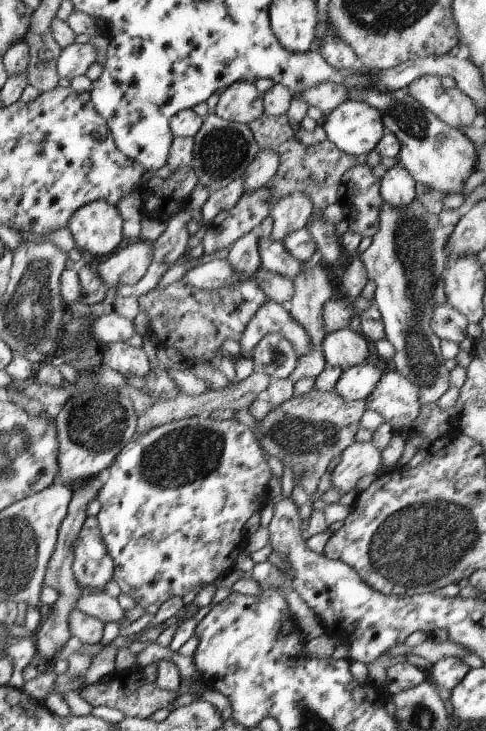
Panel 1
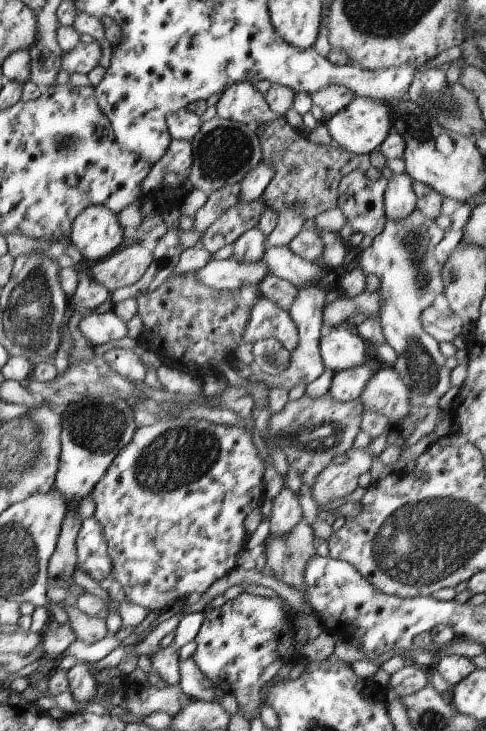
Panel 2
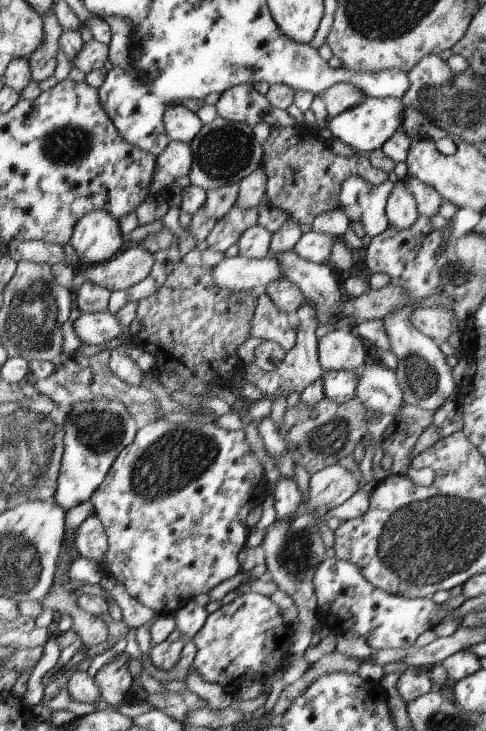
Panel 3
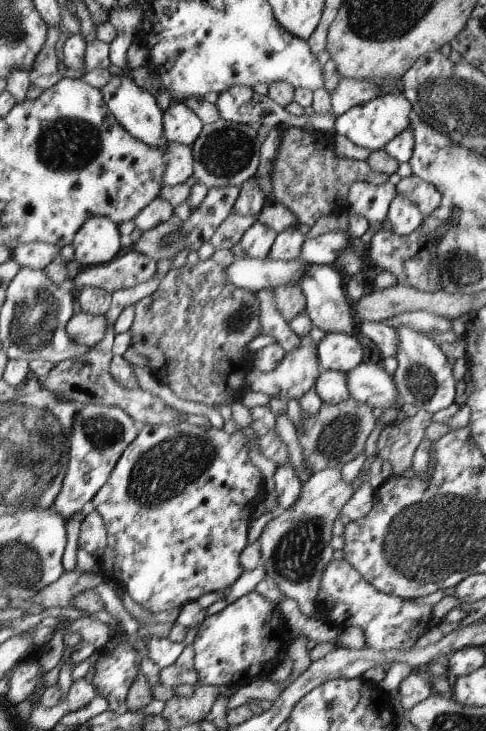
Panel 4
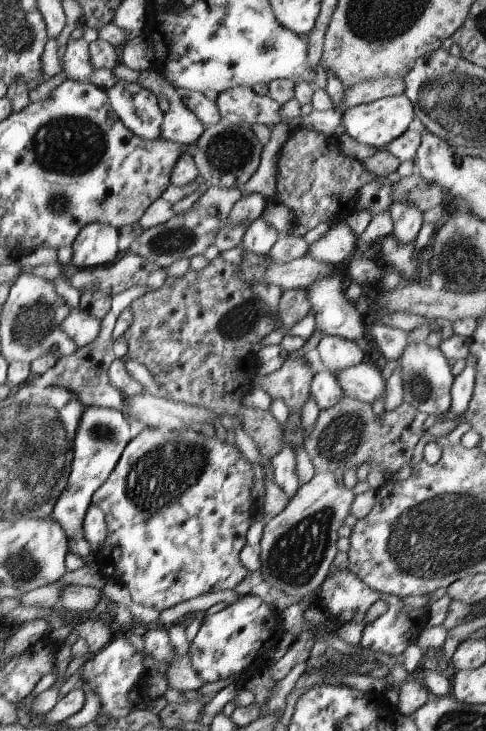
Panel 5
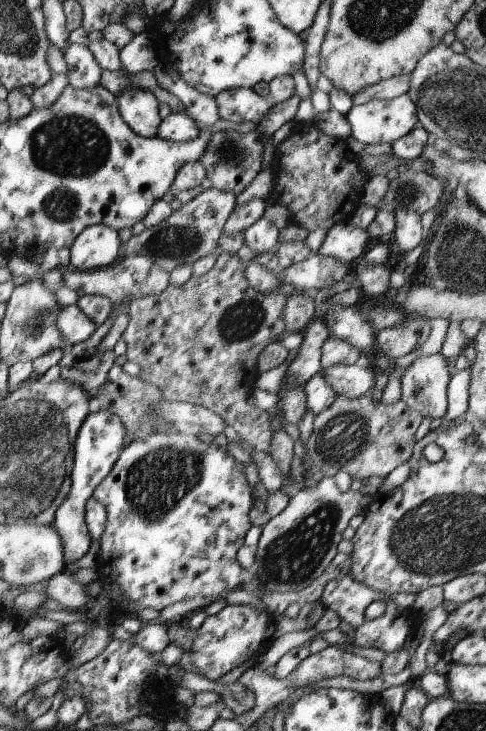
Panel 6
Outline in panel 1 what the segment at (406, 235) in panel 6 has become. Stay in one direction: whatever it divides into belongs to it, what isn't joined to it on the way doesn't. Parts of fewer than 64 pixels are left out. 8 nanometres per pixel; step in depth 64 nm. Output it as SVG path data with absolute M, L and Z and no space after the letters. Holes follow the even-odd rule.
M395 164L379 179L379 194L382 202L393 208L405 208L414 200L414 184L411 175L400 165Z

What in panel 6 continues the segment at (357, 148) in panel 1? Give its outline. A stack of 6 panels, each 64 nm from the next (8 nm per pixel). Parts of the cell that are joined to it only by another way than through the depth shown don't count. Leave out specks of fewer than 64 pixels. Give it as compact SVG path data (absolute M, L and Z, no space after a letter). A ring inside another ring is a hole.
M406 93L393 99L374 99L361 105L352 105L344 116L350 136L363 145L389 144L408 134L416 120L415 104Z

